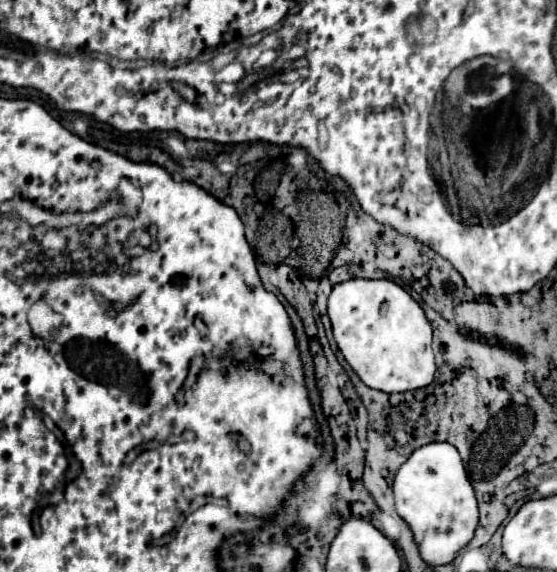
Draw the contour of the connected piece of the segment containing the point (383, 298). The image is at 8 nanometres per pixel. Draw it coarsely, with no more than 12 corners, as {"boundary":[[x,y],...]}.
{"boundary":[[390,280],[334,286],[340,352],[366,386],[432,384],[432,326]]}

